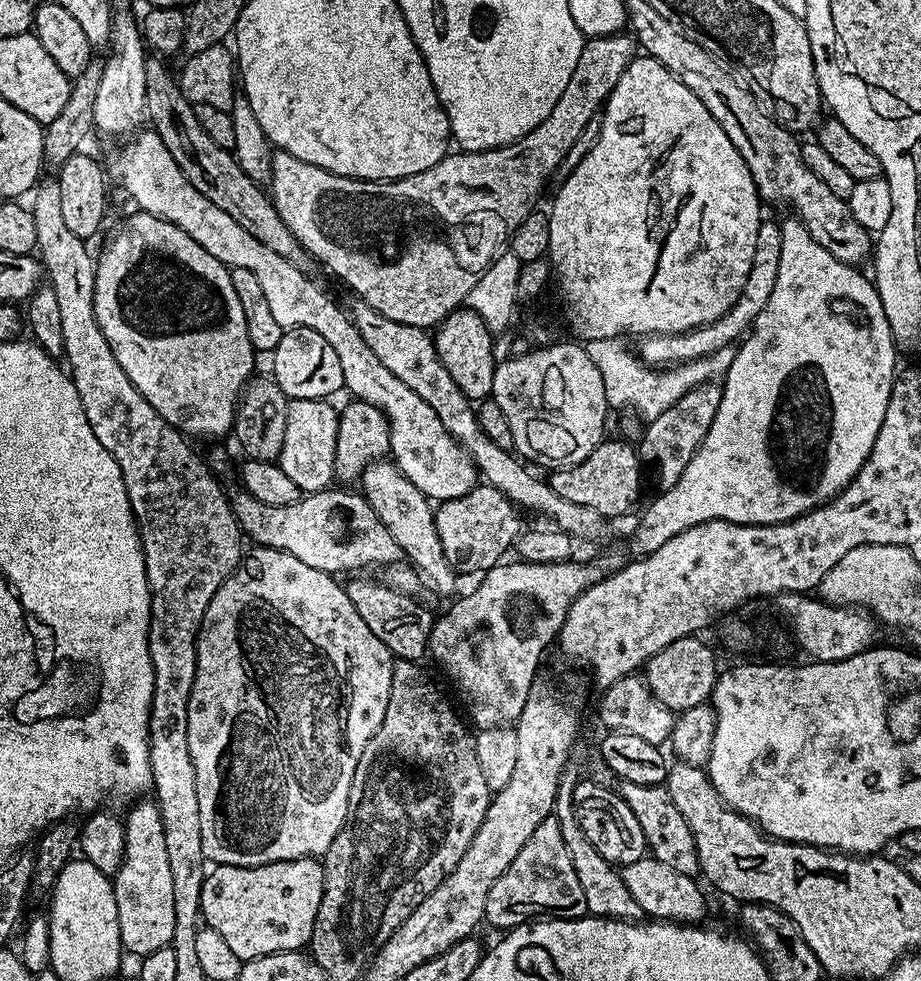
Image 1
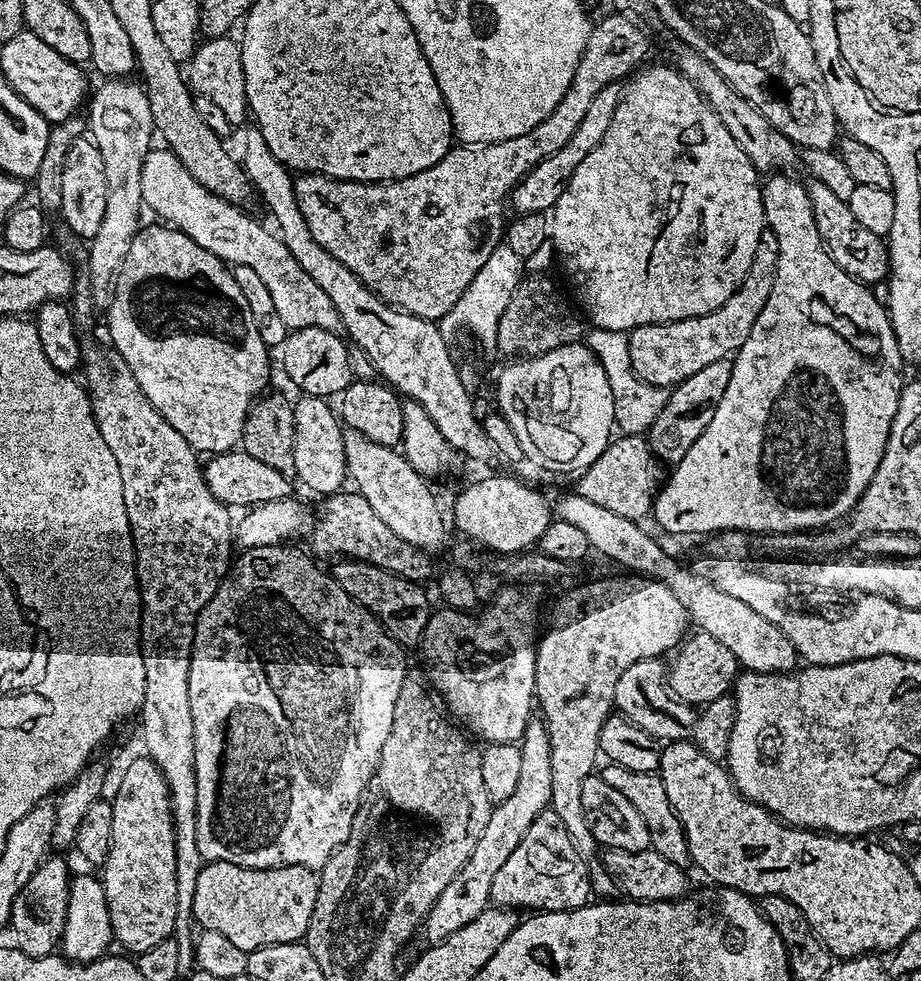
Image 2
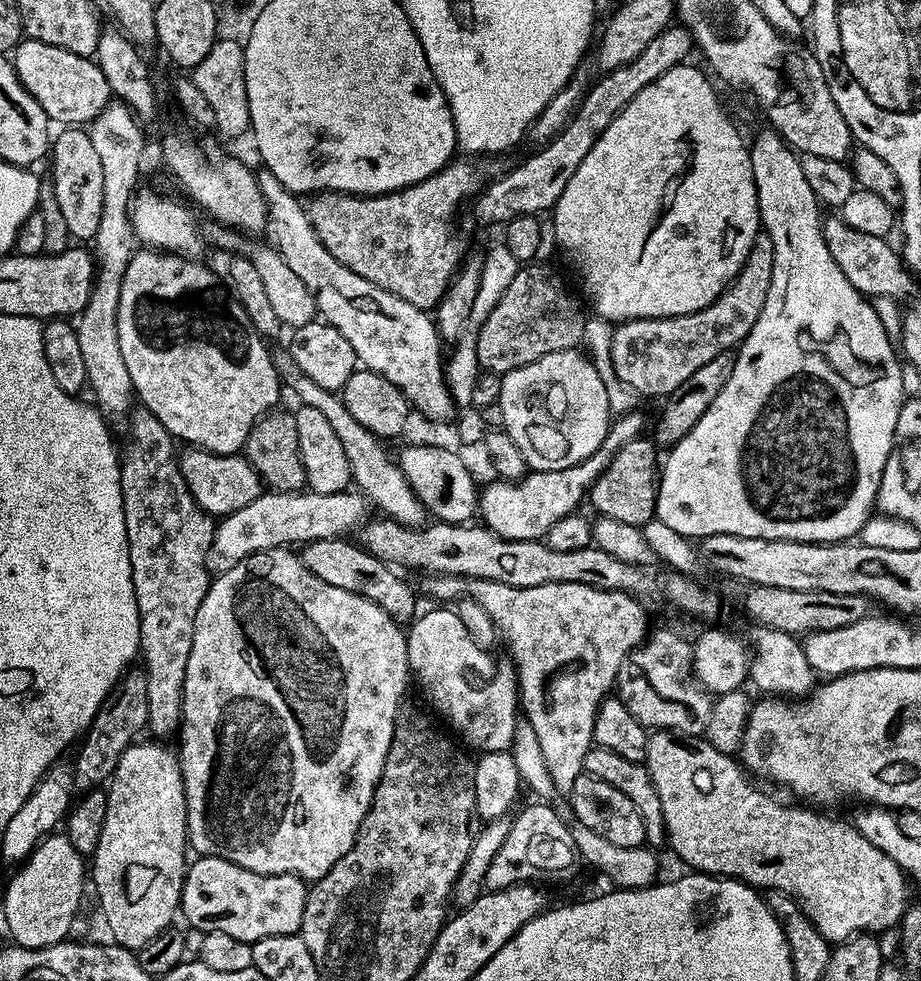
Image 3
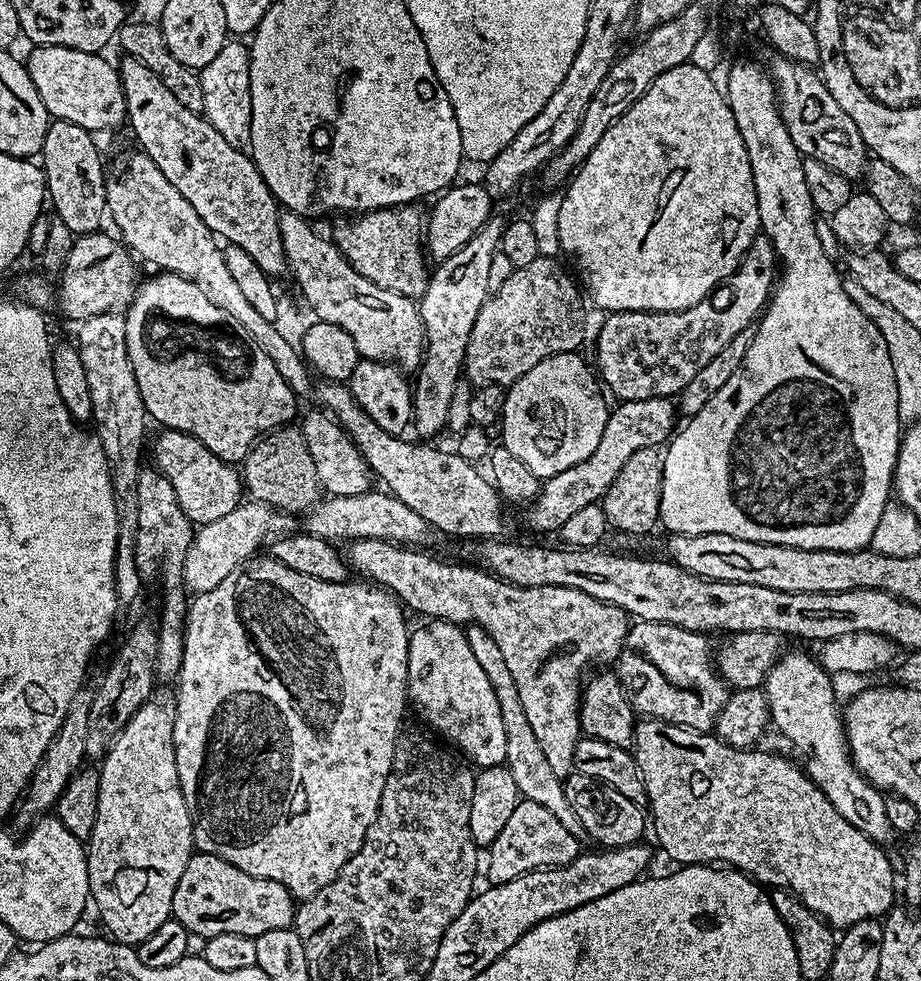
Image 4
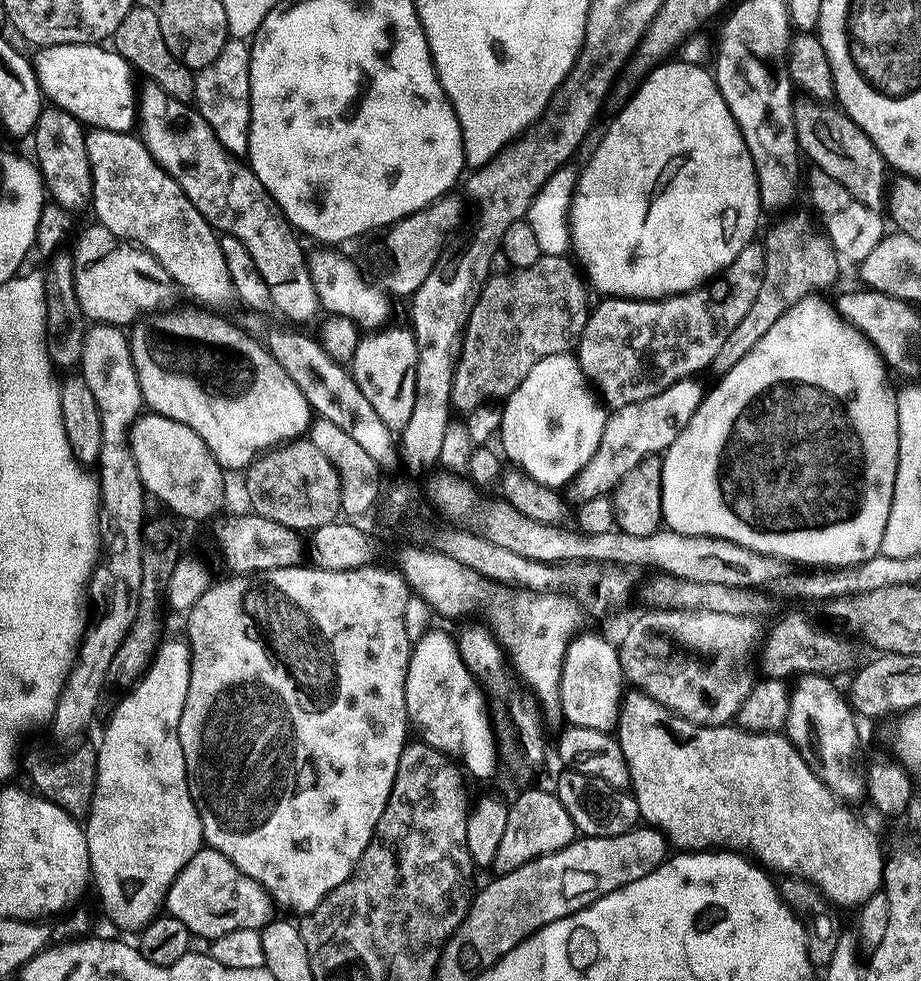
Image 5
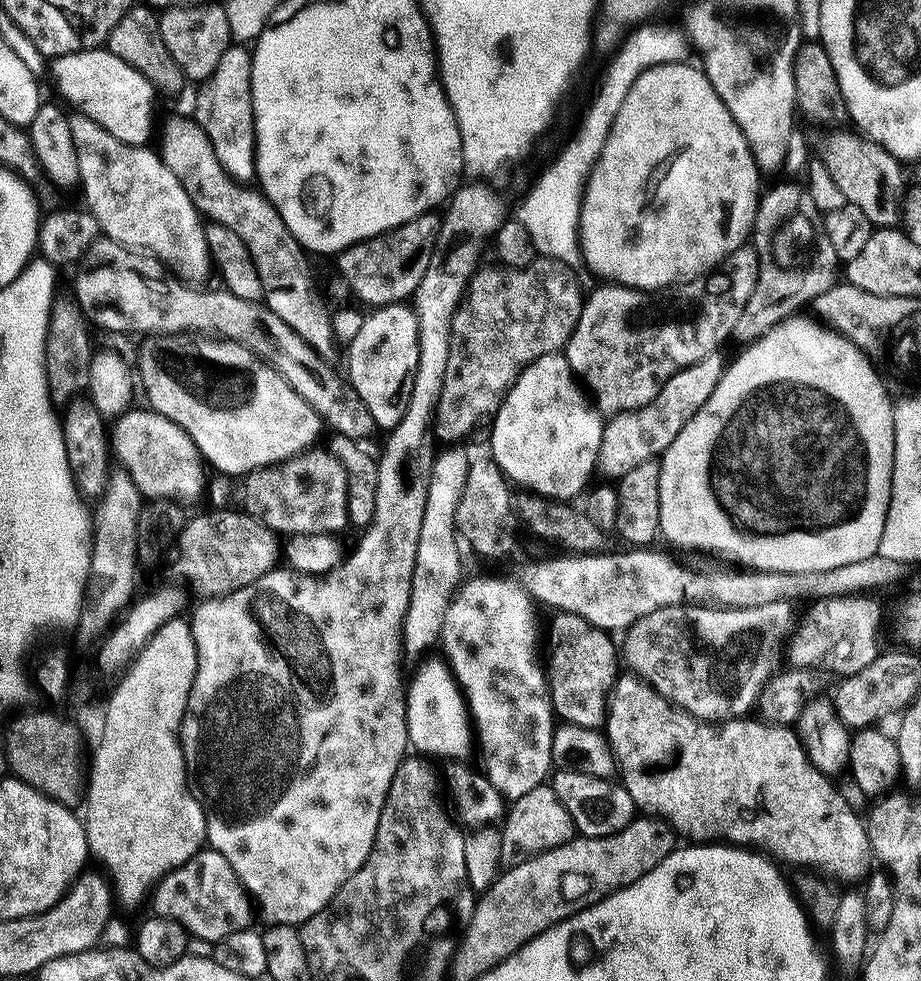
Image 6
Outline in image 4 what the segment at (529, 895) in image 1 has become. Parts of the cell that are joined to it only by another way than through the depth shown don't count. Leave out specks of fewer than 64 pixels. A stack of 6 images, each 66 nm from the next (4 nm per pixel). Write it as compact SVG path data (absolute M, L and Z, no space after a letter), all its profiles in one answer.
M521 799L520 804L514 806L514 814L510 814L506 826L502 826L502 834L498 834L498 838L494 838L494 842L487 849L487 883L505 884L540 868L560 868L563 864L569 864L581 851L581 841L576 840L545 806Z

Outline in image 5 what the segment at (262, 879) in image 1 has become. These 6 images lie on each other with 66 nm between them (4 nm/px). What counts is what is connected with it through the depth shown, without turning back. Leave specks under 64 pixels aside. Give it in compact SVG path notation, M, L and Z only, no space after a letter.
M201 847L190 862L174 878L168 891L166 901L167 915L178 918L191 930L193 937L205 936L205 941L211 942L222 934L230 934L230 930L261 929L273 919L274 901L254 878L242 874L230 858L226 858L218 850Z

